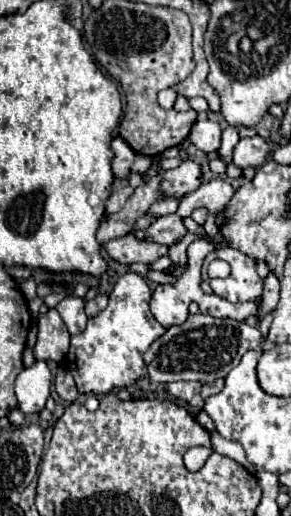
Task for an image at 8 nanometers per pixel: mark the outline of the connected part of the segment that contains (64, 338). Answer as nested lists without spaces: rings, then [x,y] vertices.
[[[50,308],[38,320],[38,342],[34,346],[36,360],[62,362],[70,348],[70,334],[56,308]]]

